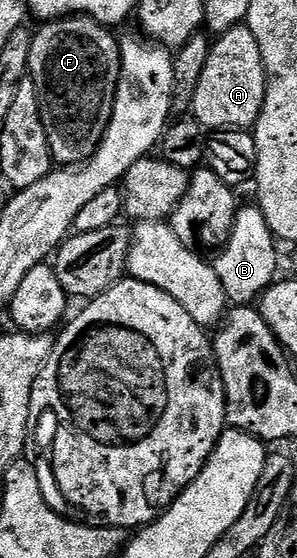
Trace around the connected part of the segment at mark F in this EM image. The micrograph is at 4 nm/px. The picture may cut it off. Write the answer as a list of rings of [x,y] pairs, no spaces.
[[[91,16],[61,18],[35,29],[30,46],[28,76],[38,90],[42,126],[46,126],[46,138],[57,165],[83,165],[96,153],[96,147],[102,142],[112,120],[116,87],[120,81],[120,40],[108,32],[111,31]]]

